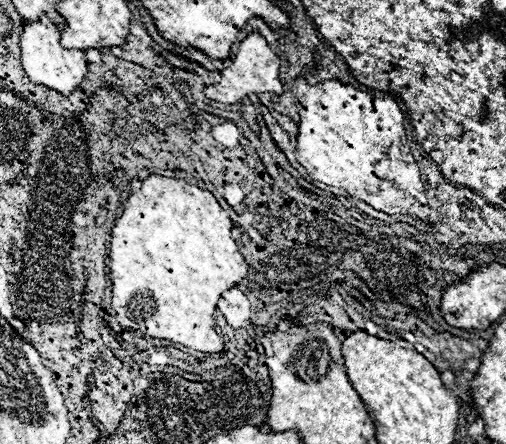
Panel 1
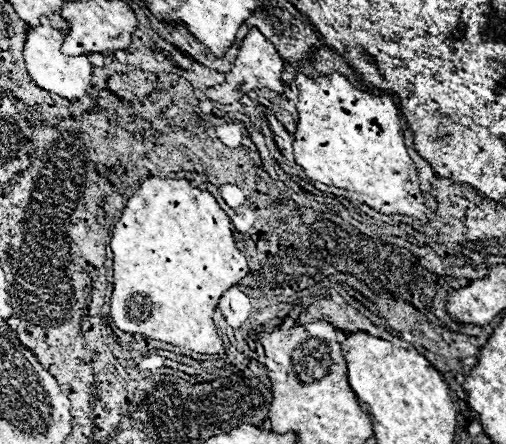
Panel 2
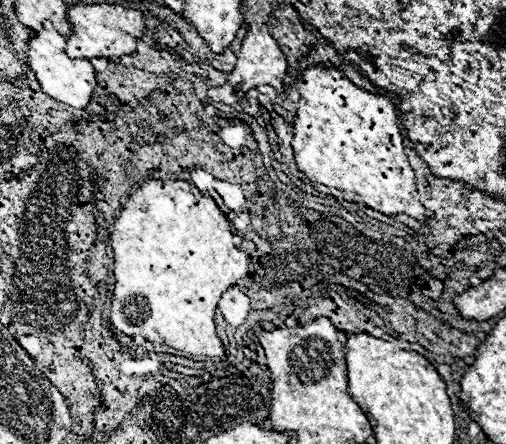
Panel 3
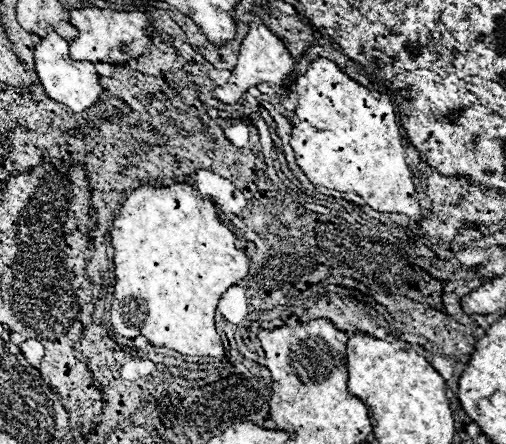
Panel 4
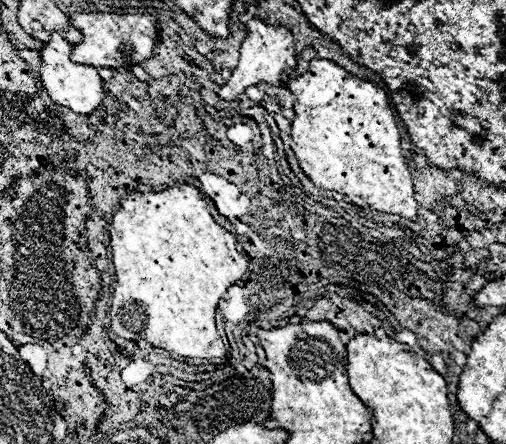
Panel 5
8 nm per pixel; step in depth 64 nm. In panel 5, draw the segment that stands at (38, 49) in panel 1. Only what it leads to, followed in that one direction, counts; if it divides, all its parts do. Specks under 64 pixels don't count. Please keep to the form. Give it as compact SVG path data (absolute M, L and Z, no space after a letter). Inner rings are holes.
M52 32L50 42L44 44L44 48L40 52L40 58L42 58L40 78L42 78L42 84L48 90L50 98L56 104L70 108L76 114L90 116L102 104L102 100L106 98L104 84L102 84L100 74L96 72L96 68L84 66L84 64L74 64L70 60L70 52L72 52L72 46L58 32Z

